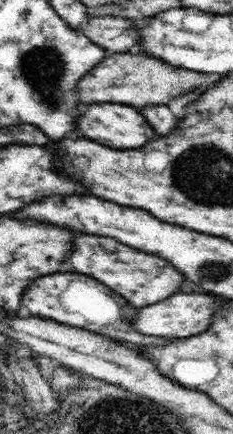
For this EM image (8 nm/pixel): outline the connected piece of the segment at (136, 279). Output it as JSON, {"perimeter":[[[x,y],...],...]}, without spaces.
{"perimeter":[[[81,235],[79,237],[79,249],[73,253],[71,259],[67,259],[75,271],[91,275],[105,285],[109,285],[113,291],[121,293],[133,307],[145,307],[157,301],[163,301],[177,293],[183,283],[183,275],[161,257],[129,249],[123,243],[117,243],[111,237],[97,237],[97,235]]]}

